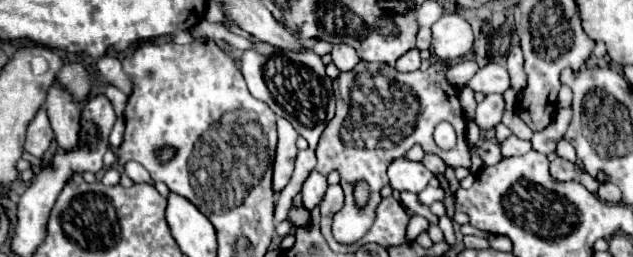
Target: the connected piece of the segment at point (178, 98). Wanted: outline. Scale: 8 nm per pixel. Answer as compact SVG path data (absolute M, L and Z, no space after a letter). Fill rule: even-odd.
M193 40L185 46L173 42L145 42L131 56L123 58L123 70L133 82L133 92L125 108L125 140L119 148L119 164L125 164L129 160L143 164L155 182L167 184L171 192L193 202L209 220L215 220L215 226L219 226L221 222L217 222L217 214L205 210L205 206L195 196L189 184L187 160L189 152L193 150L193 144L225 112L239 108L253 110L259 116L263 132L269 136L269 144L275 144L277 116L267 104L255 100L249 94L237 62L227 52L223 52L213 40ZM167 146L175 150L175 156L169 162L161 164L157 160L157 152Z

